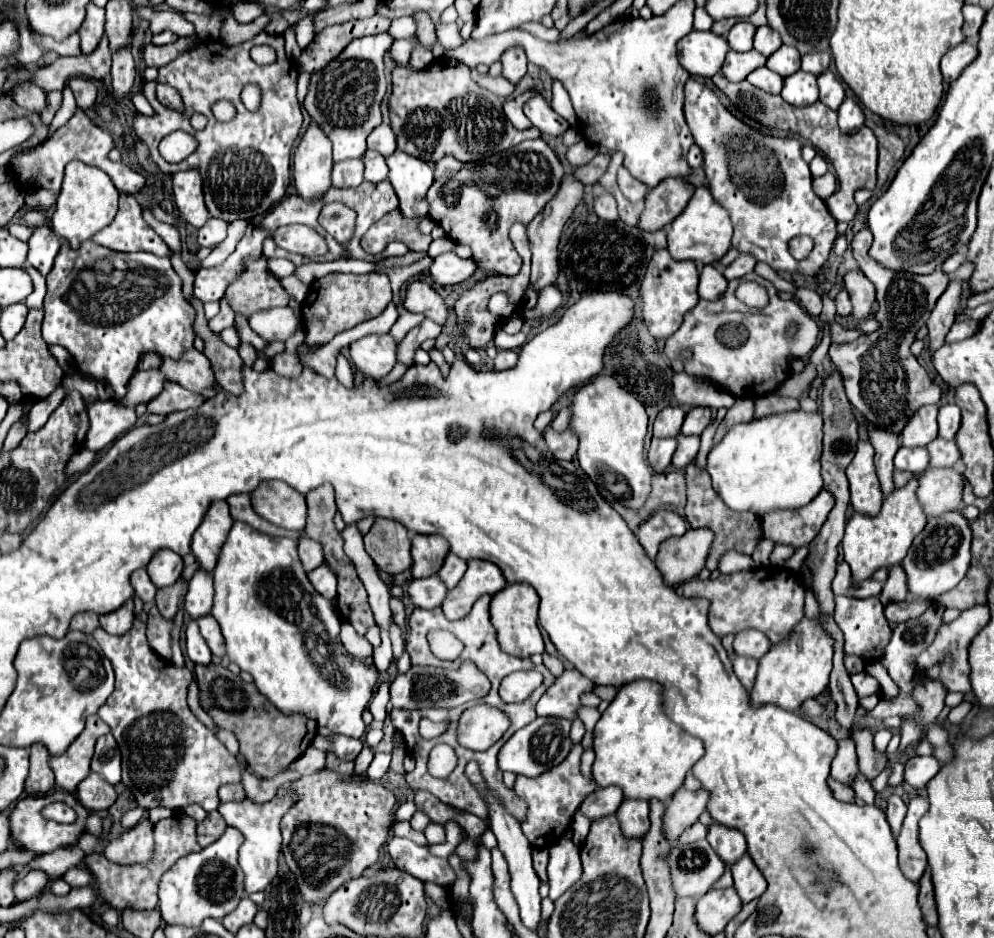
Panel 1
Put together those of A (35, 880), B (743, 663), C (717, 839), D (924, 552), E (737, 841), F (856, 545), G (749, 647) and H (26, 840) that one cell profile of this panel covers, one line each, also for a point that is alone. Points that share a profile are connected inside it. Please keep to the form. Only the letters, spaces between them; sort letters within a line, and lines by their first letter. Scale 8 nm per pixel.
A
B
C E
D
F
G
H

